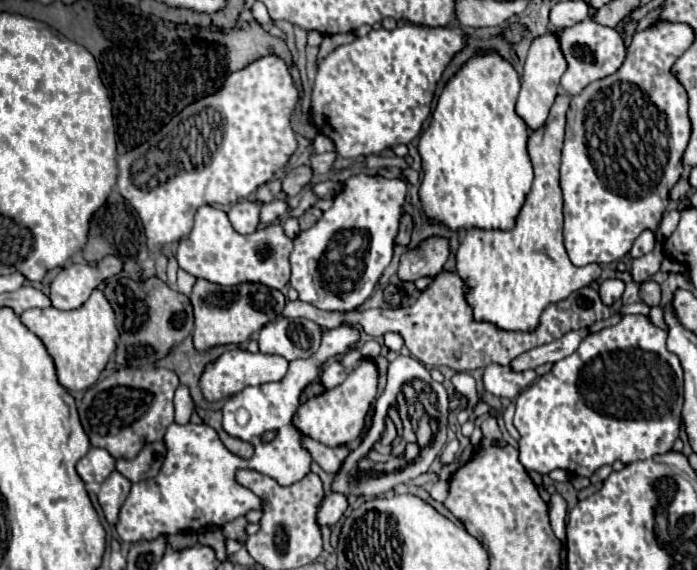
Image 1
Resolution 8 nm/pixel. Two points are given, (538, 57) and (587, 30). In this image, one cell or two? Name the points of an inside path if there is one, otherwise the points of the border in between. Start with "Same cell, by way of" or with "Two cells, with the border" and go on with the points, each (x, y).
Two cells, with the border (552, 31), (554, 35), (557, 35), (562, 55), (567, 63), (566, 72), (561, 78), (561, 90)

